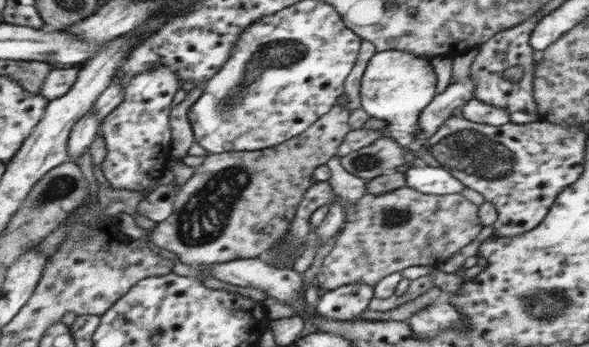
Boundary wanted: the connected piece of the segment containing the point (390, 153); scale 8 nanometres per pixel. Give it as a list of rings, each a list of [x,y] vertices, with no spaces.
[[[382,136],[363,147],[341,158],[342,167],[352,175],[362,179],[372,179],[396,167],[402,168],[409,161],[406,149],[396,140]]]

